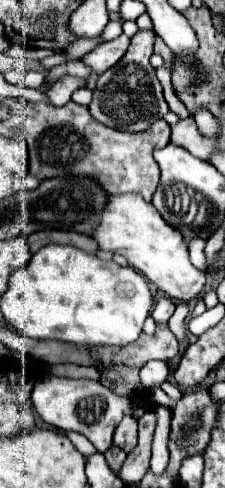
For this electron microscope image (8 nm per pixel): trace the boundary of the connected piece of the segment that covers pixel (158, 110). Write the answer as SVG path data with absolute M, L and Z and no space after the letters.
M138 31L132 37L132 43L126 51L126 55L106 73L98 77L96 89L94 89L94 99L90 103L90 113L104 125L112 125L120 131L144 131L148 129L154 121L164 117L170 109L168 103L164 101L162 95L162 85L156 79L156 71L150 65L150 57L154 53L154 41L156 41L156 31Z

